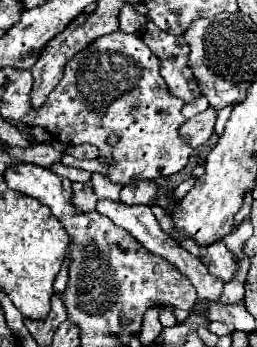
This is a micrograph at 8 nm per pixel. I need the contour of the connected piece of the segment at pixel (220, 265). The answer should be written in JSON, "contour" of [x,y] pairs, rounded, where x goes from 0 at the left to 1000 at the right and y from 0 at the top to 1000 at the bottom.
{"contour":[[[840,700],[840,712],[802,712],[802,723],[786,735],[786,758],[809,769],[817,793],[864,804],[872,816],[903,810],[926,781],[926,752],[879,718],[872,700]]]}

